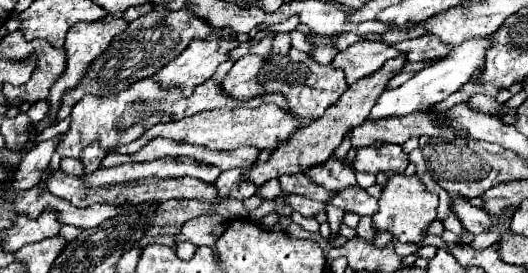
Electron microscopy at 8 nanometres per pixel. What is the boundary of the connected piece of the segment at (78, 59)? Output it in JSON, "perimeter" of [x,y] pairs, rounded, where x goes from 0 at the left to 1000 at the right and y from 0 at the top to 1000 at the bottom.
{"perimeter":[[[227,62],[227,70],[212,70],[205,84],[197,84],[197,77],[148,84],[129,114],[125,158],[121,158],[121,179],[129,194],[129,238],[125,238],[125,260],[117,267],[117,282],[98,311],[95,348],[87,363],[95,377],[95,414],[102,414],[102,399],[110,399],[121,333],[148,311],[148,297],[155,289],[170,223],[178,209],[186,209],[193,187],[201,187],[212,136],[235,121],[239,99],[242,99],[242,77]]]}

